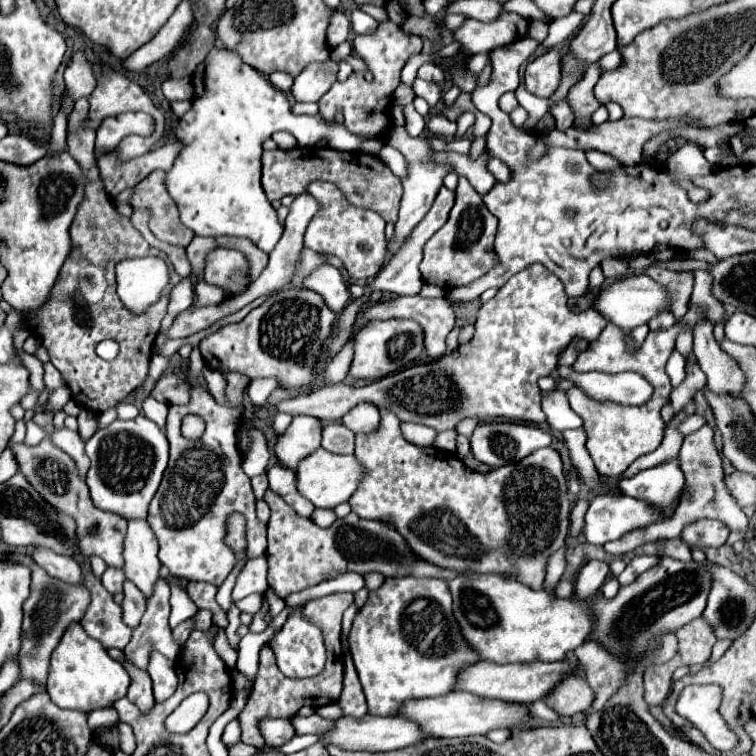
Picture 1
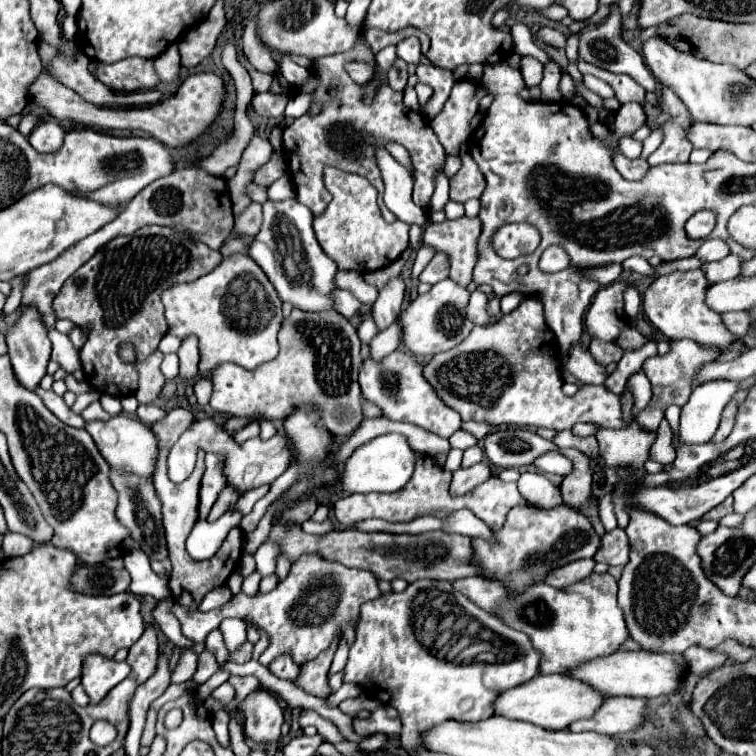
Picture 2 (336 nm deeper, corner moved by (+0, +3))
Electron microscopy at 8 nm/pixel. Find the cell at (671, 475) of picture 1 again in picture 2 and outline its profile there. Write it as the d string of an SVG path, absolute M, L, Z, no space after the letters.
M709 380L695 386L691 400L681 408L679 442L709 442L717 432L723 408L735 392L739 392L739 380Z

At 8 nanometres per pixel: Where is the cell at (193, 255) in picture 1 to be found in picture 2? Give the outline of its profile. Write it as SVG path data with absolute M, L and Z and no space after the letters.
M251 202L249 208L235 218L235 230L233 230L233 234L235 234L235 236L253 238L253 236L259 232L261 222L263 222L261 204L259 204L259 202Z

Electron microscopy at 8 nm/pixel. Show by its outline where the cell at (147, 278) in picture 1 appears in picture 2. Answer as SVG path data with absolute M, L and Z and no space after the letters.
M235 254L195 282L173 284L162 292L161 301L165 304L169 334L179 340L197 336L201 356L199 376L203 378L209 378L211 372L225 362L253 370L279 354L277 332L283 320L281 300L265 272L249 256Z

